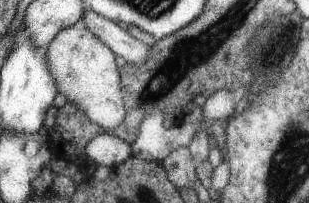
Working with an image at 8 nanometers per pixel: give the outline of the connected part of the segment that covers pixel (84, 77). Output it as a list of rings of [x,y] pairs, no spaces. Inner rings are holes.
[[[84,20],[72,27],[62,30],[57,38],[49,45],[49,63],[52,64],[54,75],[57,77],[60,92],[64,94],[68,101],[74,102],[76,108],[86,113],[90,119],[99,126],[100,131],[112,132],[122,122],[125,121],[125,100],[120,83],[120,73],[118,72],[118,54],[113,47],[102,41],[95,34]]]

